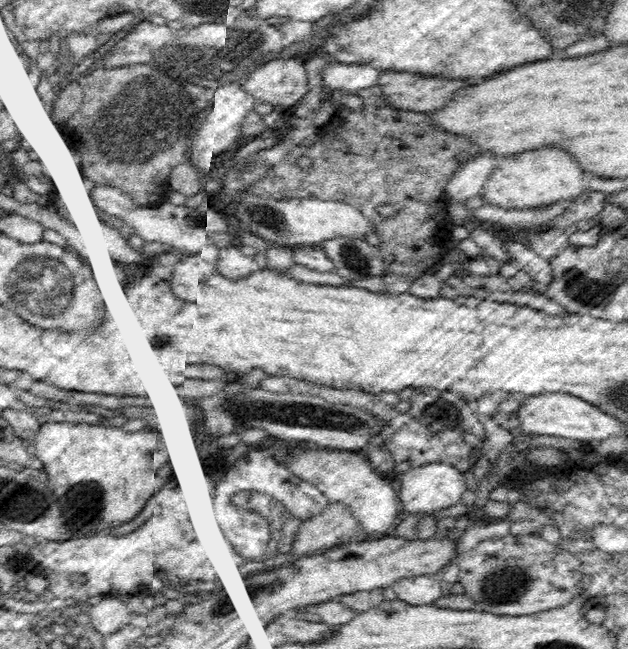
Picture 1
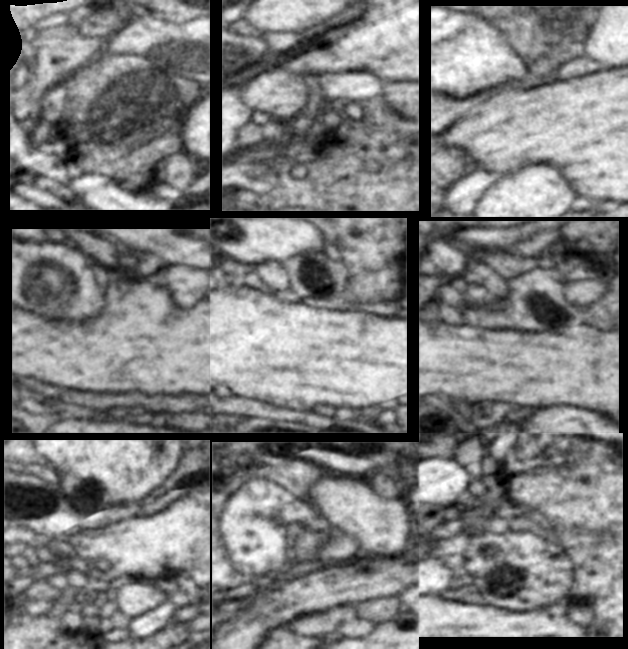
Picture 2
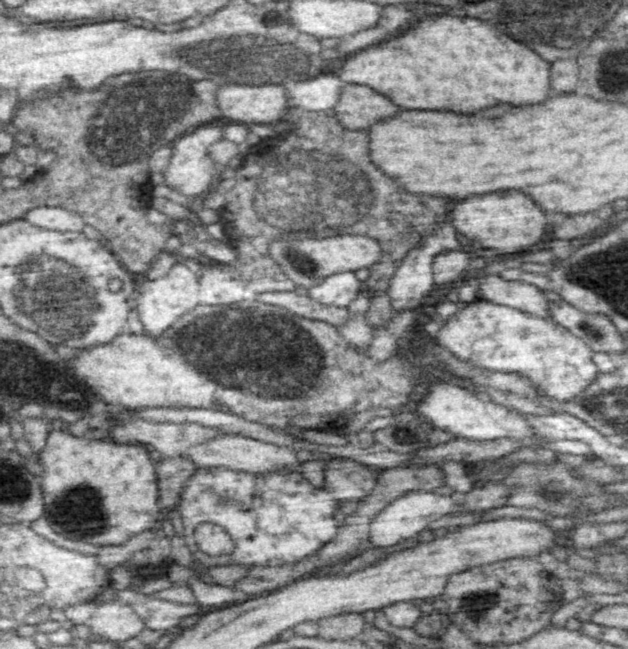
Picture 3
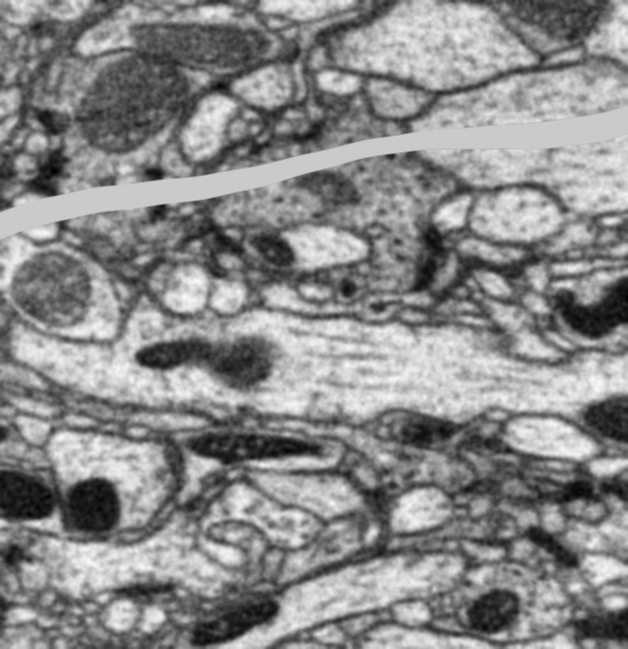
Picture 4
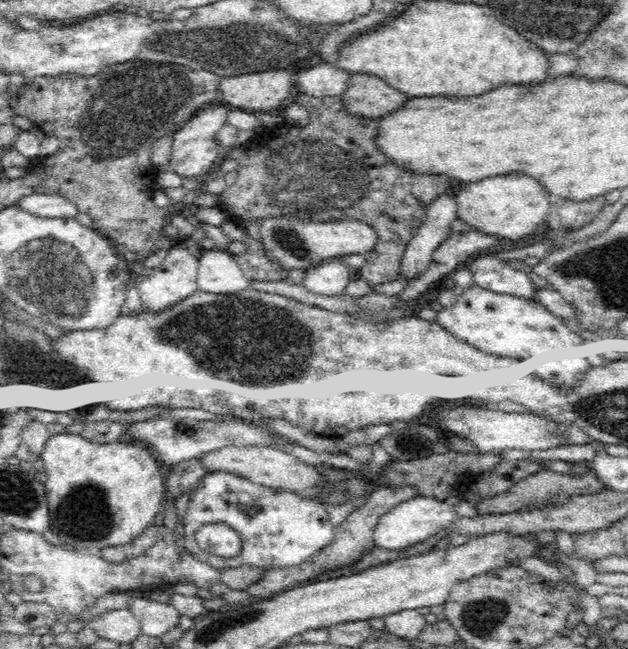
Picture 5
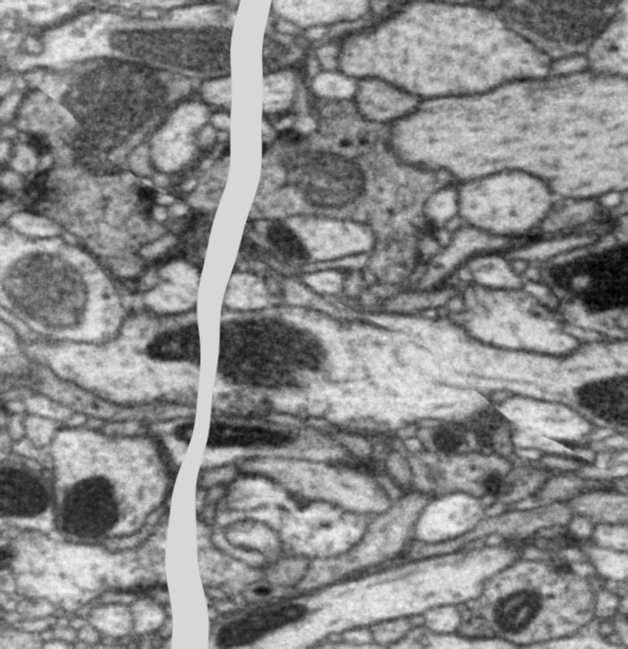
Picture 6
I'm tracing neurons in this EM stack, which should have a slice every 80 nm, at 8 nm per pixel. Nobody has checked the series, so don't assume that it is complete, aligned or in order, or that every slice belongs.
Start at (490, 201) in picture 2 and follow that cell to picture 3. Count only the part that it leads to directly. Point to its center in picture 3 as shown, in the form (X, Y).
(502, 222)

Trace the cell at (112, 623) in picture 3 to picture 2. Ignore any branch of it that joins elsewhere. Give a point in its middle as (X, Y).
(136, 597)

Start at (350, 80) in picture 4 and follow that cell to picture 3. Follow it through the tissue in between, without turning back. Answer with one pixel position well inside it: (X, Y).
(321, 93)

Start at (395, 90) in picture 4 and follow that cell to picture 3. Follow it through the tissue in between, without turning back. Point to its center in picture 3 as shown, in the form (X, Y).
(359, 107)

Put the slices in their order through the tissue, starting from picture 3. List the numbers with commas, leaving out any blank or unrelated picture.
3, 5, 6, 4, 1, 2

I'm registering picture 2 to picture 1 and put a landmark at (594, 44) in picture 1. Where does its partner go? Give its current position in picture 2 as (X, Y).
(576, 72)

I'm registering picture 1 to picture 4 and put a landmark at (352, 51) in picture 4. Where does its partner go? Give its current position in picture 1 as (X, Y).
(359, 48)

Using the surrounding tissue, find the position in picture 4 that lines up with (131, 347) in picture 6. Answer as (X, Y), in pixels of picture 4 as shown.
(131, 356)

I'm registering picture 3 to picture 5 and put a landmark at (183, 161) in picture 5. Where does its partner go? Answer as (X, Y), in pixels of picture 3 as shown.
(185, 173)

